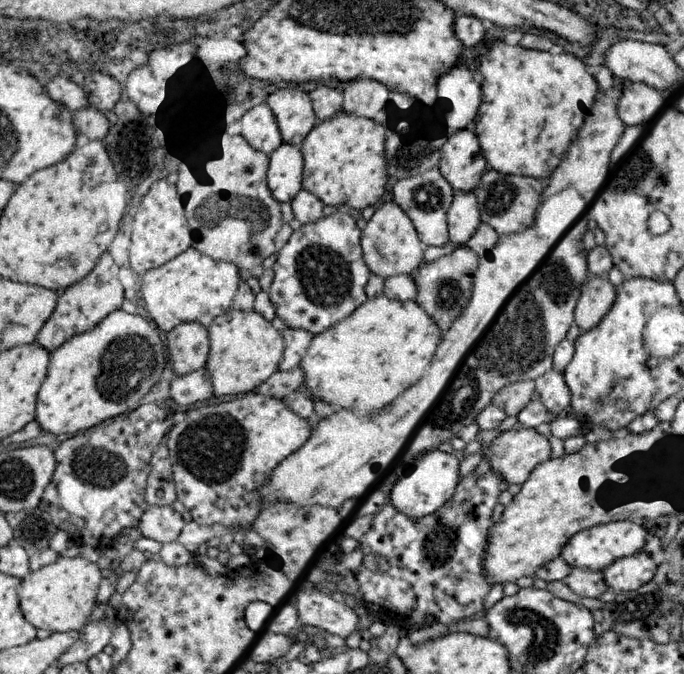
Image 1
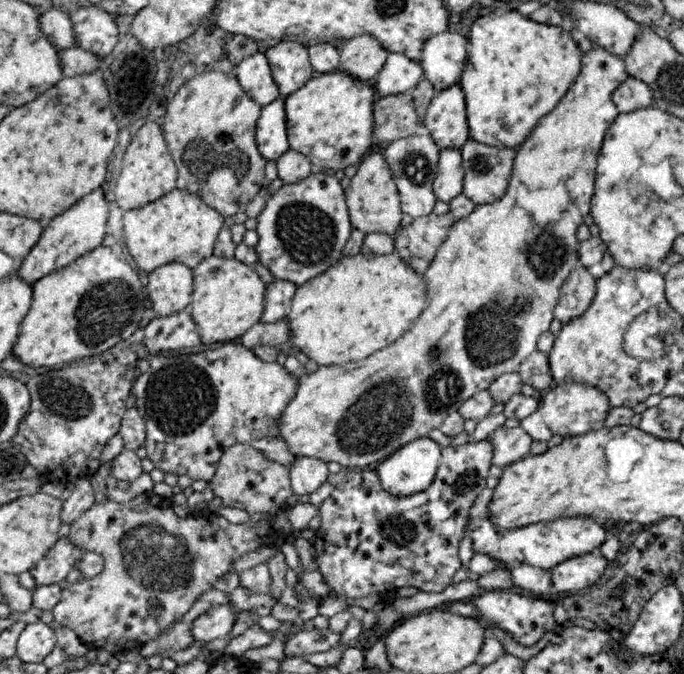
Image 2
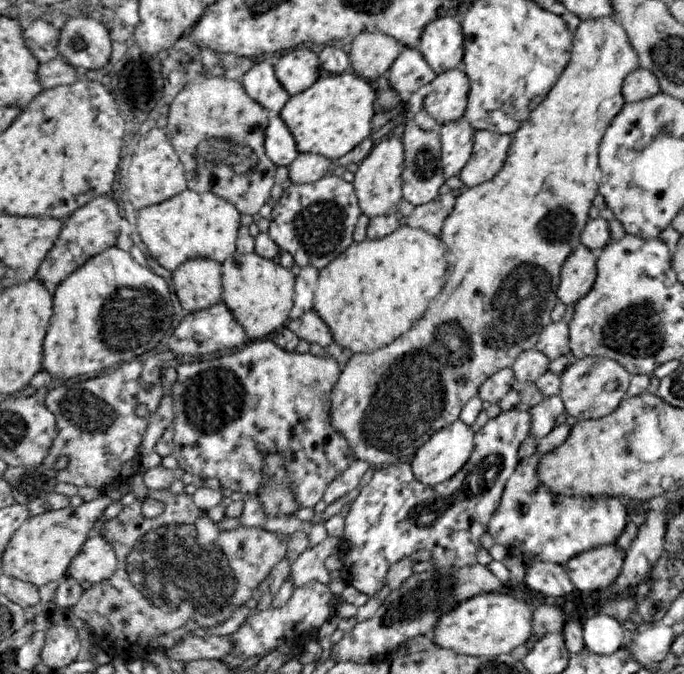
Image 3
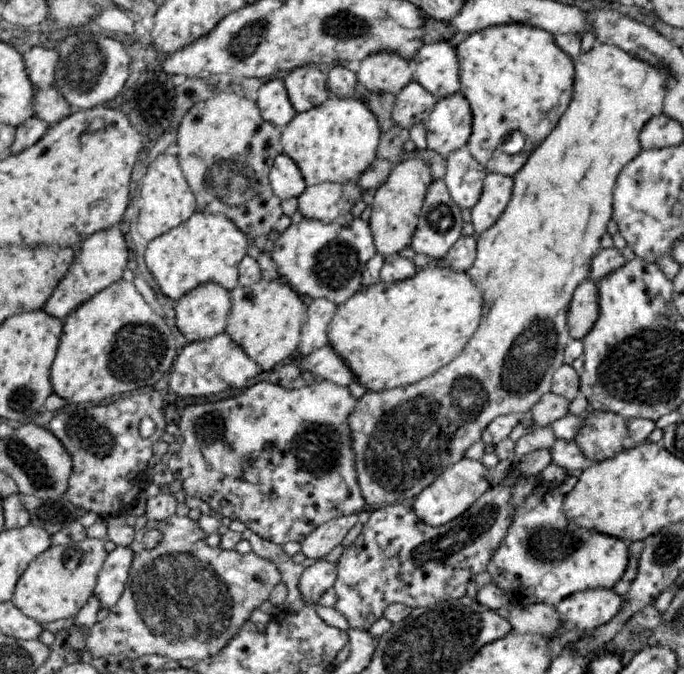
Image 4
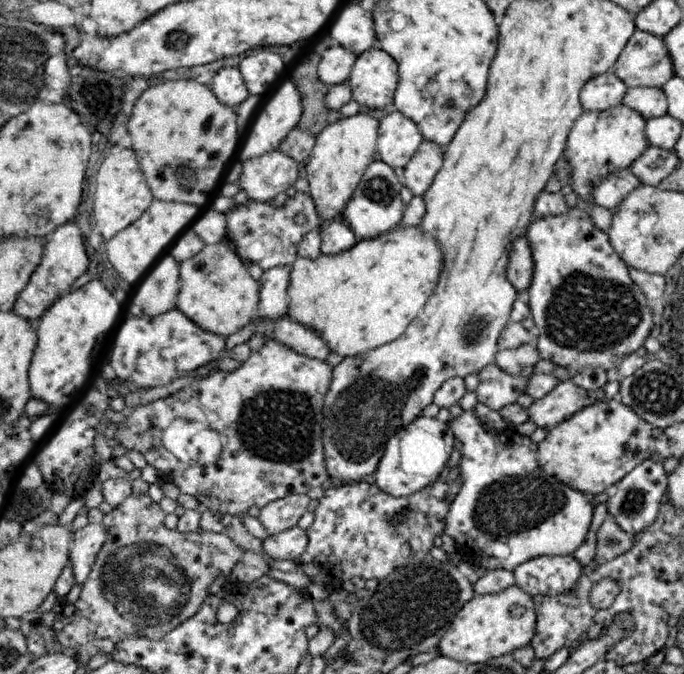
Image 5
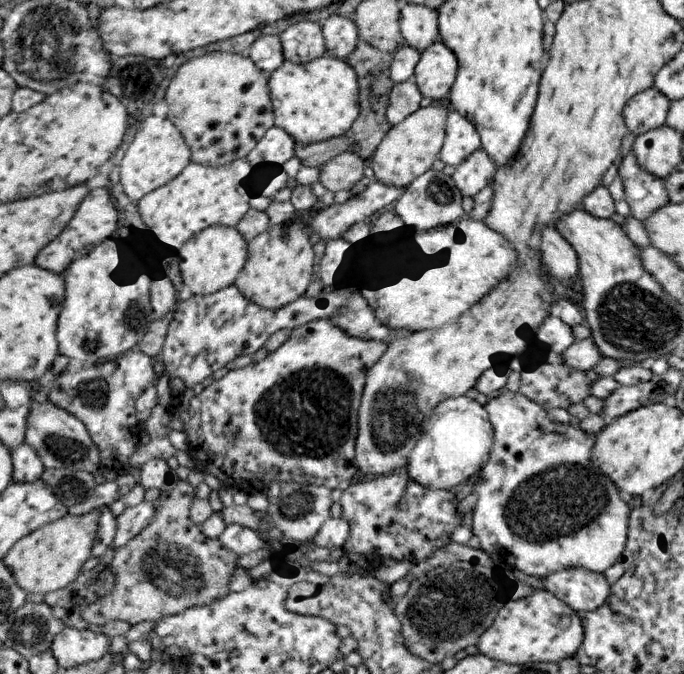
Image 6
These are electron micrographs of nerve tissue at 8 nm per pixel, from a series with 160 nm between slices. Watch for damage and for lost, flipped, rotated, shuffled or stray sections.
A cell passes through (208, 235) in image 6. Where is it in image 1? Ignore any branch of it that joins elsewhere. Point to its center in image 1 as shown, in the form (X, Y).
(190, 344)

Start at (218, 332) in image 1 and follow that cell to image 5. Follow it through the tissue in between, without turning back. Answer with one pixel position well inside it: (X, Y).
(220, 295)

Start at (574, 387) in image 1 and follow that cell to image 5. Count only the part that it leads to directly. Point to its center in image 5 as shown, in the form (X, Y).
(589, 313)

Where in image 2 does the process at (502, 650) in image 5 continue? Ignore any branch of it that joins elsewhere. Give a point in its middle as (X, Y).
(440, 643)

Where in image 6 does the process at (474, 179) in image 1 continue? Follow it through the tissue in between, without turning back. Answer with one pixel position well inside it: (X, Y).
(438, 70)

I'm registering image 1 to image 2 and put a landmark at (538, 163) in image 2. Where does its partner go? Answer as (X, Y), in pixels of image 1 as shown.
(552, 185)

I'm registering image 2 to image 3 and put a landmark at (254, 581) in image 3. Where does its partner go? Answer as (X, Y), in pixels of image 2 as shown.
(218, 568)

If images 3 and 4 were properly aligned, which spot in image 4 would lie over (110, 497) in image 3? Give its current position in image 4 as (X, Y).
(117, 528)

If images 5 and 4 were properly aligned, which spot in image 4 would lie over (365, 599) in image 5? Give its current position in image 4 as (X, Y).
(395, 626)

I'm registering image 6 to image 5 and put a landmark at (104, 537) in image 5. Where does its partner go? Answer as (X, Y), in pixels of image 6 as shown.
(136, 521)

